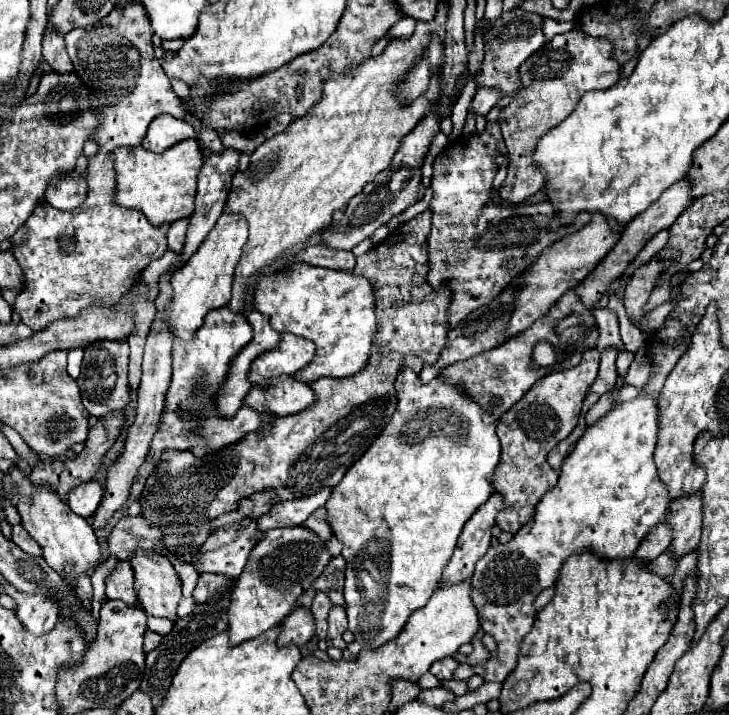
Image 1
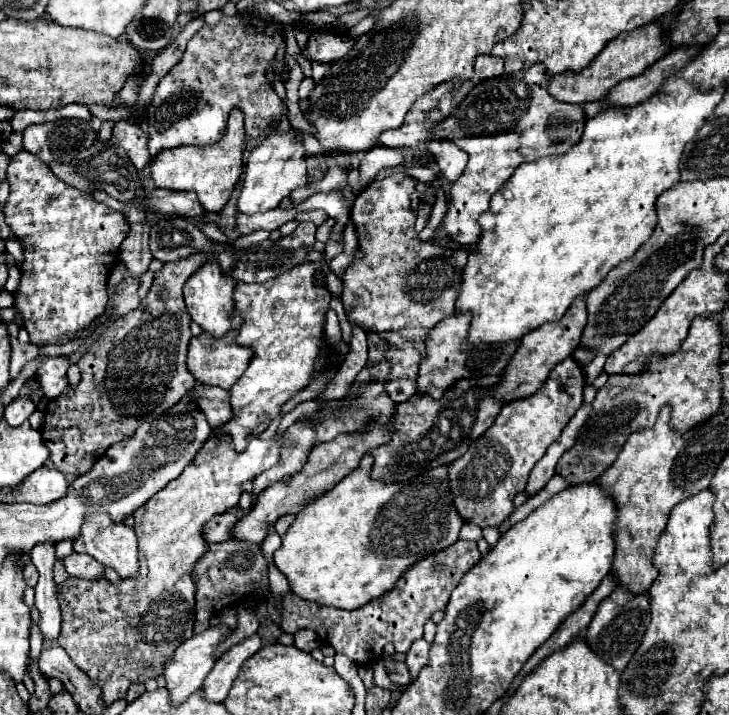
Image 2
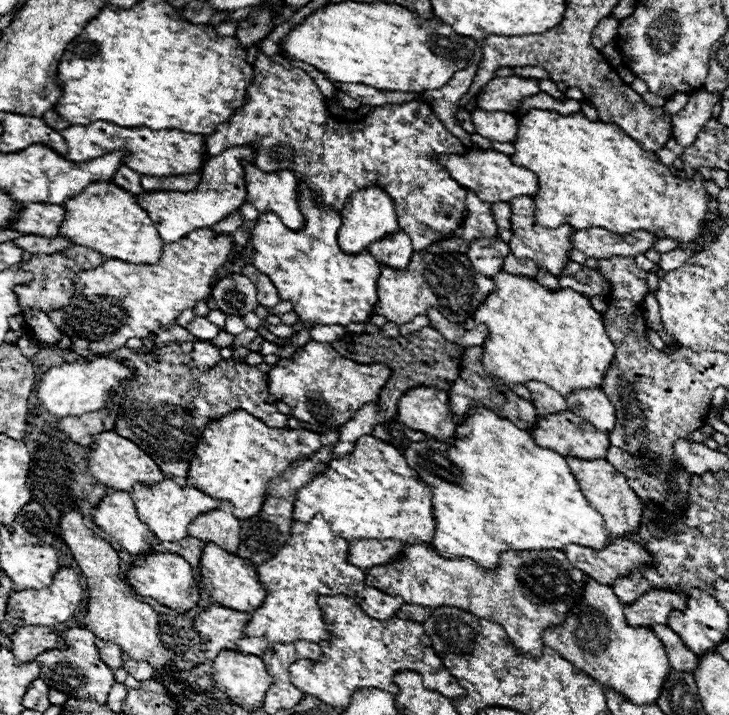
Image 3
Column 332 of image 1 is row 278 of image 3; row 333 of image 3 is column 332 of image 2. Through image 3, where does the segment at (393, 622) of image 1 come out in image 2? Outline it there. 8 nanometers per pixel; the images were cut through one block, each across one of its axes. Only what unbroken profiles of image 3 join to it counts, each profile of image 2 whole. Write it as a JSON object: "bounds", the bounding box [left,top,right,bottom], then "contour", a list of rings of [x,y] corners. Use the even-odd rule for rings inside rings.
{"bounds":[274,454,464,610],"contour":[[[366,454],[354,472],[344,476],[332,490],[320,494],[312,504],[300,510],[288,532],[282,536],[282,546],[274,552],[274,562],[278,570],[288,578],[290,588],[296,596],[312,600],[320,606],[354,610],[376,598],[382,598],[386,592],[390,592],[390,588],[394,588],[398,578],[410,566],[422,558],[436,554],[438,550],[448,548],[458,540],[464,520],[458,516],[458,510],[454,508],[454,500],[450,496],[448,466],[438,466],[408,482],[374,480],[370,472],[372,456]]]}

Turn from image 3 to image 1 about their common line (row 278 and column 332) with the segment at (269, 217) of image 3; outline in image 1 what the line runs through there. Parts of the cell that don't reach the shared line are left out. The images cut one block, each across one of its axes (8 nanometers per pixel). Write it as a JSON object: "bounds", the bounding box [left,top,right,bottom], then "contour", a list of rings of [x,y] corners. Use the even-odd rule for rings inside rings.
{"bounds":[252,264,376,382],"contour":[[[292,264],[284,272],[262,276],[252,290],[254,308],[268,314],[270,326],[276,332],[290,332],[316,344],[314,360],[302,372],[294,374],[296,380],[310,382],[322,376],[346,378],[366,366],[376,334],[374,294],[366,278],[310,264]]]}

